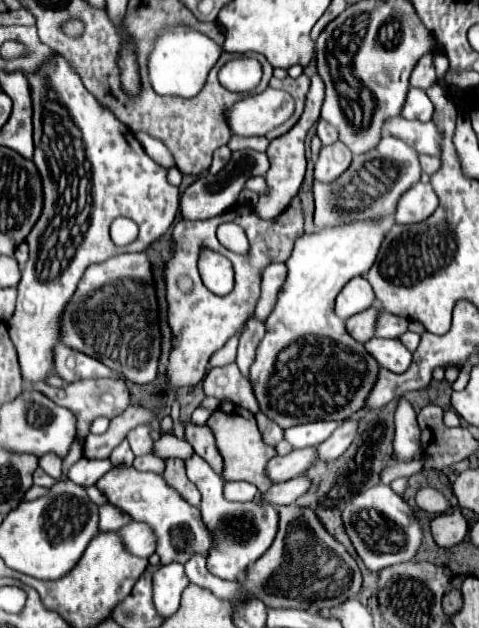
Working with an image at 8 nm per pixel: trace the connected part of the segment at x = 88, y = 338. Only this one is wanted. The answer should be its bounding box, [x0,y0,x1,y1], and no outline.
[60,254,160,384]

